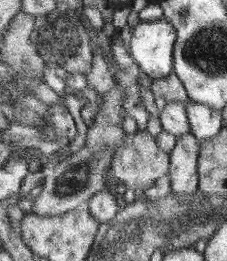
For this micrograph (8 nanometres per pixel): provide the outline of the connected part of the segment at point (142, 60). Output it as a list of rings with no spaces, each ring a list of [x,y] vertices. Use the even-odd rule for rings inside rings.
[[[164,16],[133,28],[129,52],[144,73],[154,80],[175,72],[177,29]]]

